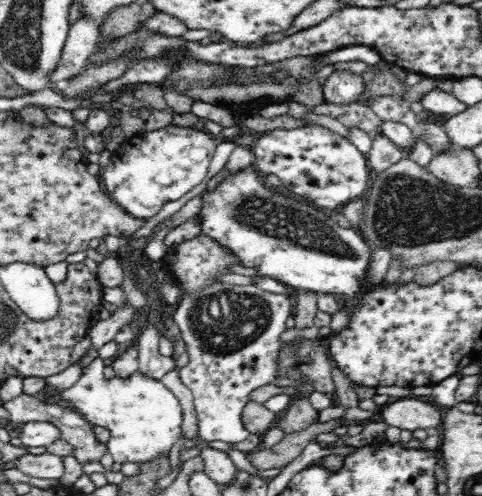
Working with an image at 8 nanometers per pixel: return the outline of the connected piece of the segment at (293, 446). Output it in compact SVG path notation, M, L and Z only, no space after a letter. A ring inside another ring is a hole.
M336 419L324 422L324 424L317 421L317 423L306 428L306 430L285 435L282 441L269 450L262 449L260 452L248 453L247 459L258 471L280 467L284 468L303 452L311 439L318 438L320 434L331 433L339 427L358 424L363 425L365 423L352 419Z

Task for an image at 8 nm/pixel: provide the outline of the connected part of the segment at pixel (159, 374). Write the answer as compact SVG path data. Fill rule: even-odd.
M154 327L141 330L136 338L136 349L138 353L138 374L150 380L162 380L162 377L171 369L176 367L172 358L162 356L158 351L158 331Z

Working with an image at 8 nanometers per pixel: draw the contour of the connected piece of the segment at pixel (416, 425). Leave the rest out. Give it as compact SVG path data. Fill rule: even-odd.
M410 397L392 400L381 408L378 418L390 427L413 433L415 430L430 431L441 428L443 419L440 416L442 414L436 406Z

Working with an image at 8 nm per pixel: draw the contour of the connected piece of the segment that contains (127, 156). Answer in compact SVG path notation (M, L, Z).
M168 121L164 128L126 138L119 148L112 152L108 164L101 167L98 178L105 192L128 214L136 218L156 216L166 202L180 200L186 192L206 180L214 152L223 140L225 139L219 135L206 132L201 126L182 127Z

